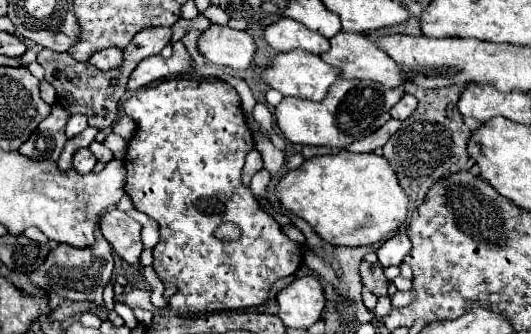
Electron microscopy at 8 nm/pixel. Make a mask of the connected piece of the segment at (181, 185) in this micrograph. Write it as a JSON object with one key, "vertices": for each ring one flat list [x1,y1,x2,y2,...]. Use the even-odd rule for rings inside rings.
{"vertices":[[173,77,173,79,167,79,165,83,159,83,155,87,145,87,145,89,139,89,135,91,125,103,123,103,123,111,135,121,137,129,135,129,135,135,133,139,129,141,127,145,127,153,125,153,125,169,127,169,127,183,125,183,125,191,127,195,133,199,133,205,137,211,143,211,145,215,153,217,157,223,159,223,159,233,161,233,161,239,157,243,157,247,153,249,153,269,155,273,159,275,159,279,165,283,165,285,175,285,177,287,177,293,169,297,169,309,173,313,179,313,179,315,195,315,199,311,221,311,221,309,247,309,247,307,259,307,263,303,269,301,269,293,271,293,271,287,275,285,275,281,283,279,283,277,289,277,293,275,299,265,303,263,303,251,301,251,301,245,291,241,283,231,281,231,281,225,261,209,259,201,255,199,253,191,249,187,243,185,241,181,241,173,243,173,243,165,245,165,245,157,247,153,253,149,253,135,245,123,245,115,243,115,243,109,241,109,241,101,239,101,239,95,237,91,221,81,221,79,193,79,193,77],[221,223,235,223,239,225,241,229,241,237,237,241,219,241,215,237,215,229,221,225]]}

